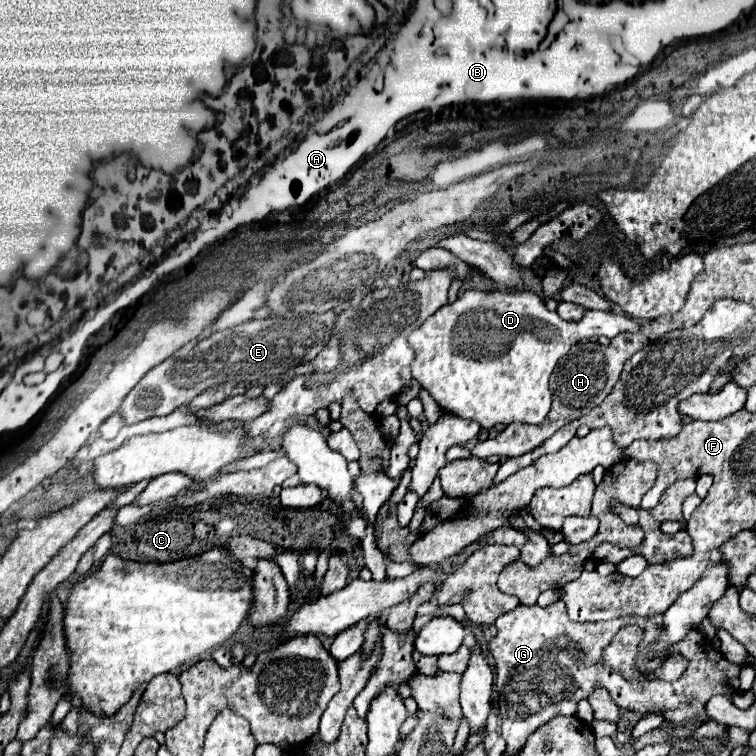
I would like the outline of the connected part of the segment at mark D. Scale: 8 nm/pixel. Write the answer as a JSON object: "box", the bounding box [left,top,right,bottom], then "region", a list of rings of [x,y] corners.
{"box":[410,288,642,428],"region":[[[468,288],[464,290],[456,302],[442,306],[436,314],[432,314],[418,330],[410,334],[410,344],[416,352],[412,364],[412,376],[418,384],[430,392],[440,408],[458,418],[476,420],[482,428],[492,428],[496,424],[542,424],[546,414],[550,412],[552,392],[548,388],[550,374],[560,356],[566,356],[568,350],[580,338],[592,336],[608,336],[614,338],[622,332],[640,332],[642,324],[630,316],[610,314],[600,310],[588,310],[586,318],[578,322],[566,322],[556,312],[550,312],[544,300],[528,290],[498,290],[484,292]]]}

